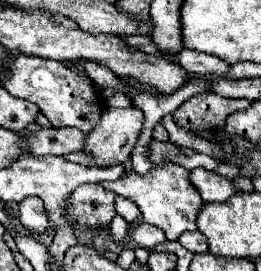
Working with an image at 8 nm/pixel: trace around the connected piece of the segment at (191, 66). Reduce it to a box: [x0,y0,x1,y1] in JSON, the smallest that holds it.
[177,49,229,75]

